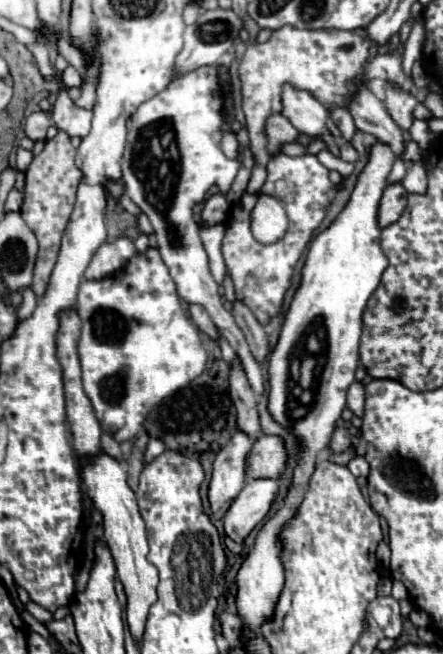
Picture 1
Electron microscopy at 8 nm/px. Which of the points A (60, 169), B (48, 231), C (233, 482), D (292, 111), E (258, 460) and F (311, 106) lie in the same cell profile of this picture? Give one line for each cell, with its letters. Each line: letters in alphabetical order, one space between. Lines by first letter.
A B
C
D F
E

